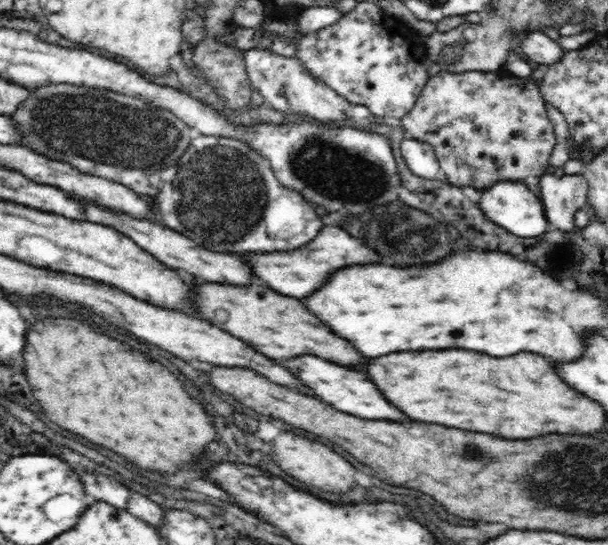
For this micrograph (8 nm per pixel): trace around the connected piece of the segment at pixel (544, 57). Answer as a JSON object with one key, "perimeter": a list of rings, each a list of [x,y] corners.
{"perimeter":[[[525,31],[518,34],[520,52],[533,65],[538,63],[547,66],[557,62],[565,52],[557,41],[554,41],[541,31]]]}

